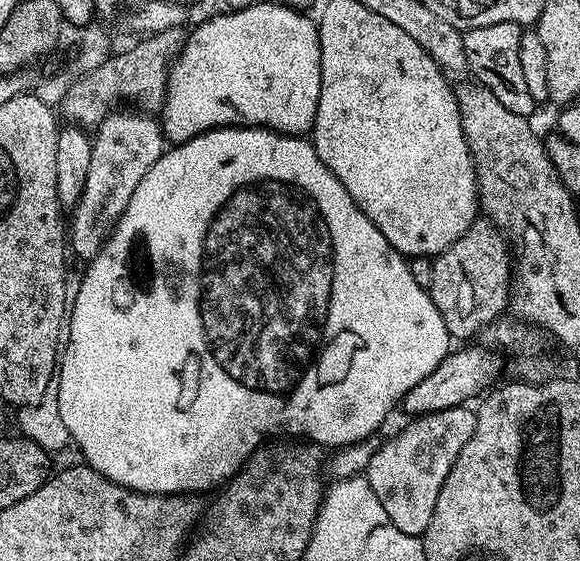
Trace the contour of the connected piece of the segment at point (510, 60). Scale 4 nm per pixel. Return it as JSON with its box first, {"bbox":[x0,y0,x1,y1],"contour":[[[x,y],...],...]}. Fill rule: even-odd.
{"bbox":[463,23,539,118],"contour":[[[491,23],[491,27],[475,27],[464,30],[463,51],[467,53],[467,65],[472,80],[481,85],[507,111],[515,111],[515,115],[532,118],[533,112],[539,109],[538,102],[531,99],[531,90],[523,76],[523,66],[519,60],[519,39],[521,38],[522,26],[515,23]]]}

